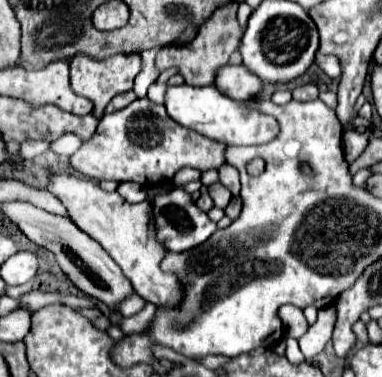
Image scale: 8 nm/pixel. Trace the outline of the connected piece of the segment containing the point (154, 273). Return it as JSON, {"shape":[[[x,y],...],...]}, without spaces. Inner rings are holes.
{"shape":[[[49,173],[47,191],[51,191],[67,209],[73,223],[87,231],[101,247],[117,261],[123,275],[131,281],[133,289],[147,301],[155,305],[175,305],[179,303],[179,281],[175,275],[163,273],[159,263],[165,255],[165,249],[151,237],[151,205],[149,201],[137,203],[133,207],[119,193],[107,193],[99,187],[99,181],[89,177],[77,177],[71,173]]]}

